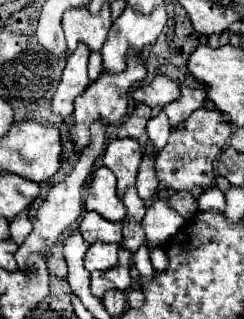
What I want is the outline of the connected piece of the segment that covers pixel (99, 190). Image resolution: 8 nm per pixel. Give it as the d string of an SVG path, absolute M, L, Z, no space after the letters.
M99 168L85 196L85 210L101 214L109 222L123 222L127 216L125 204L115 196L115 174L109 168Z

